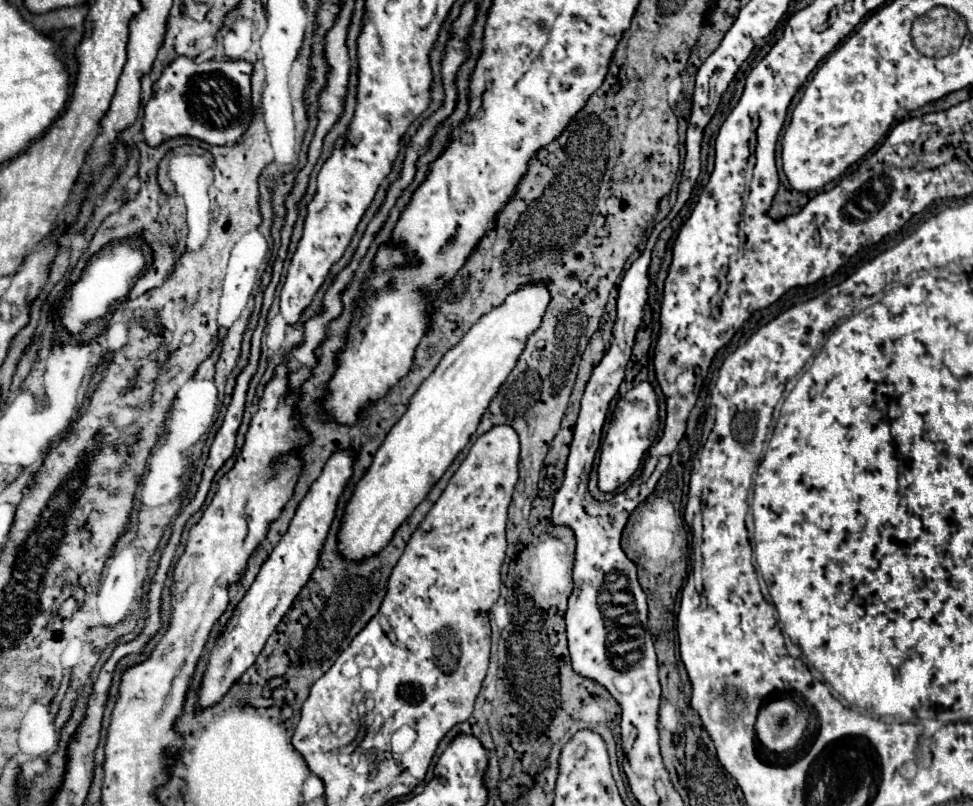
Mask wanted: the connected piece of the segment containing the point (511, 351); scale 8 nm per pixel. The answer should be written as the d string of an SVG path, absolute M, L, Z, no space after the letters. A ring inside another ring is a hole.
M546 282L520 284L516 292L508 294L500 306L484 314L462 336L462 340L444 354L432 376L420 384L406 414L388 432L372 466L356 484L352 500L346 506L338 534L338 548L346 560L362 560L364 556L380 552L392 538L392 532L396 532L442 478L476 432L482 414L508 378L508 372L516 366L528 336L542 324L548 302L550 290Z

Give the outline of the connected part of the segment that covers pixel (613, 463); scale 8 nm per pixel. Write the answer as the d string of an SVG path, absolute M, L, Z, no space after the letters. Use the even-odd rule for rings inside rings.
M640 382L638 386L628 390L618 400L616 410L610 420L608 434L602 440L600 466L598 466L598 486L602 492L614 492L618 486L622 486L626 480L632 478L632 474L638 470L646 450L654 444L658 428L660 428L658 396L650 382ZM652 424L654 424L654 434L652 434Z

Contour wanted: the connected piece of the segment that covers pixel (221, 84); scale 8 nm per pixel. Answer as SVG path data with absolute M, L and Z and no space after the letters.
M178 56L154 84L154 96L144 108L142 132L148 146L188 136L212 146L234 146L252 122L252 78L254 66L248 60L206 60L196 62Z

